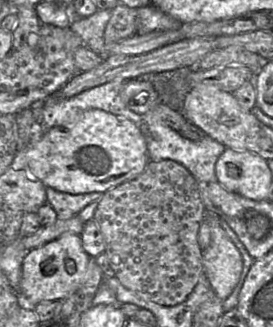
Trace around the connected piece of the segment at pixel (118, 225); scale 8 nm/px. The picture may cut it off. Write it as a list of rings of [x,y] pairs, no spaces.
[[[174,160],[149,161],[136,178],[105,191],[98,201],[94,220],[105,239],[105,254],[114,276],[143,299],[164,306],[183,302],[204,273],[198,232],[206,211],[196,179],[184,165]]]

